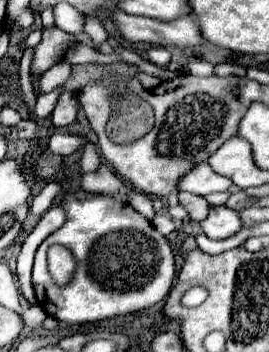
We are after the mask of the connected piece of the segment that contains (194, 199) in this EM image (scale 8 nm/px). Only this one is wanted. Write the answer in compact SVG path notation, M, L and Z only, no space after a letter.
M184 191L178 197L180 197L180 203L188 209L190 217L194 221L204 221L206 219L206 215L210 211L210 203L204 197L198 197L198 195L192 195L192 193L184 193Z

